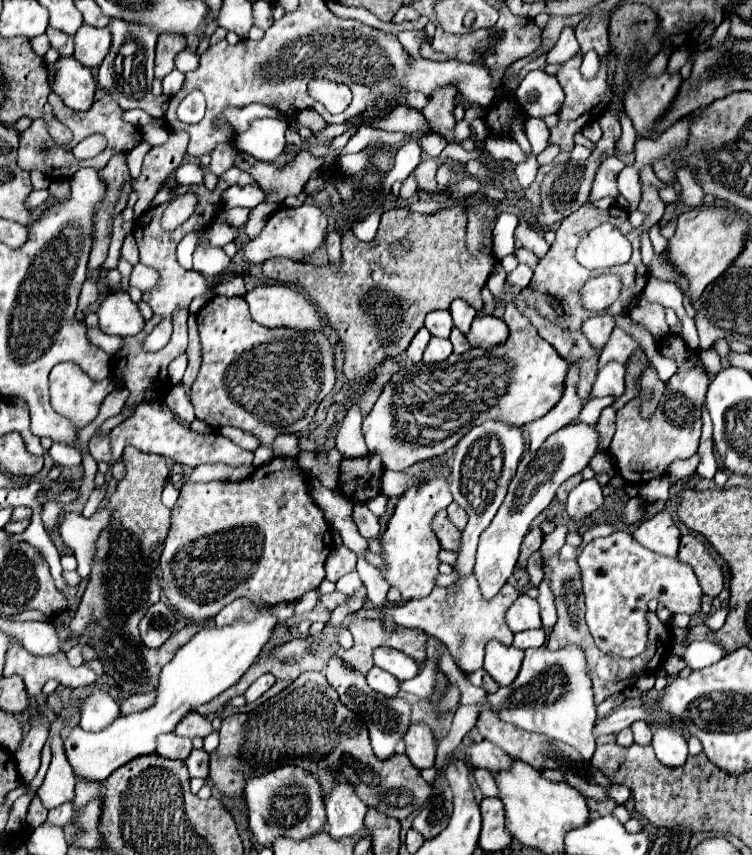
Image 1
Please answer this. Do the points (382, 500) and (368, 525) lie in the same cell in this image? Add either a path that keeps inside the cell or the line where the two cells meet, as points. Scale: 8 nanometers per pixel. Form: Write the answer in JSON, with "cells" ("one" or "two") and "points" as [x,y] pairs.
{"cells":"two","points":[[366,503],[369,510],[379,519]]}

